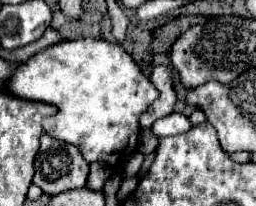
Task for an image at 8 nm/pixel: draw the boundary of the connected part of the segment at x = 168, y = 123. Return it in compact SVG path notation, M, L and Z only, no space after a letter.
M172 113L170 117L164 117L162 121L156 121L156 123L152 125L152 129L154 129L154 133L156 133L158 137L182 135L182 133L186 133L186 131L192 129L192 123L190 123L190 119L188 119L186 115L182 115L182 113Z

